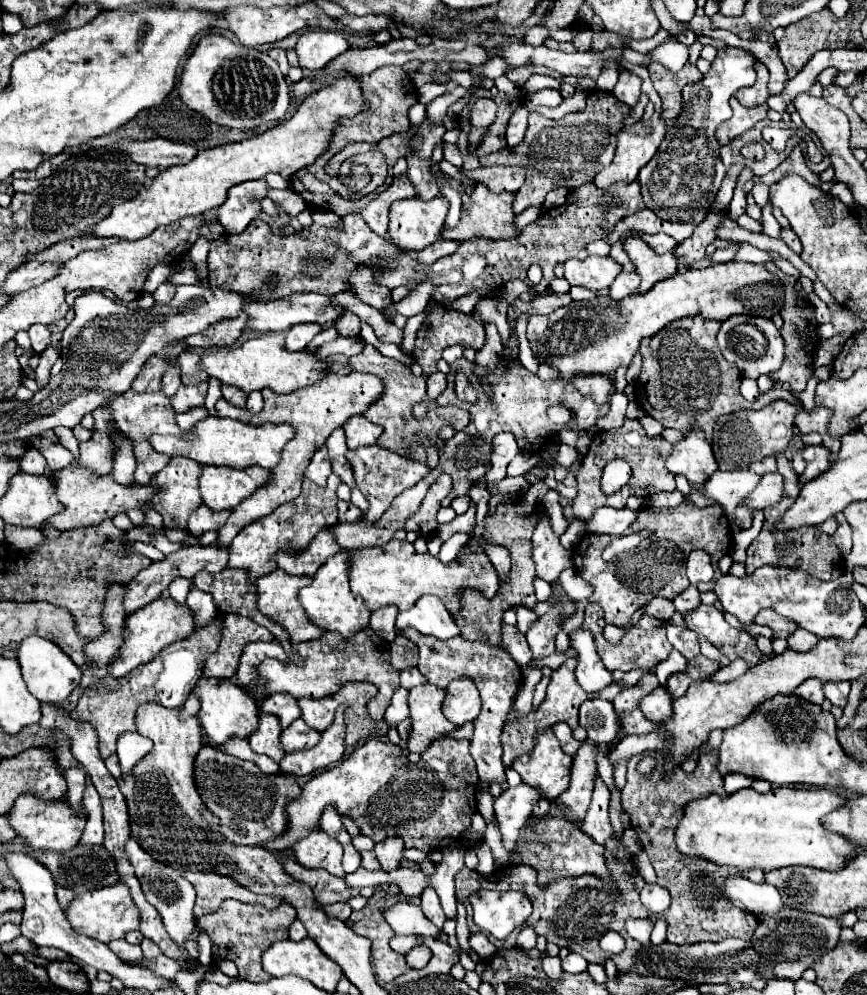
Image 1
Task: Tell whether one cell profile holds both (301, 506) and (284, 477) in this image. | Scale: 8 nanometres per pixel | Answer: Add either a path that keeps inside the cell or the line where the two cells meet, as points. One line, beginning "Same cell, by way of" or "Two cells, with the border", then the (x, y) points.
Two cells, with the border (231, 544), (233, 538), (247, 524), (268, 516), (275, 508), (297, 498), (301, 493), (304, 479)

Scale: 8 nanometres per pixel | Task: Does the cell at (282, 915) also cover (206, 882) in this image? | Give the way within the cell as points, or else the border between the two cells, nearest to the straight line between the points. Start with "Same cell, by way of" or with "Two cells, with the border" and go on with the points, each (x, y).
Two cells, with the border (194, 918), (202, 918), (203, 916), (213, 914), (228, 899), (237, 899), (246, 903), (259, 903), (268, 907), (268, 909), (275, 909), (281, 902)

